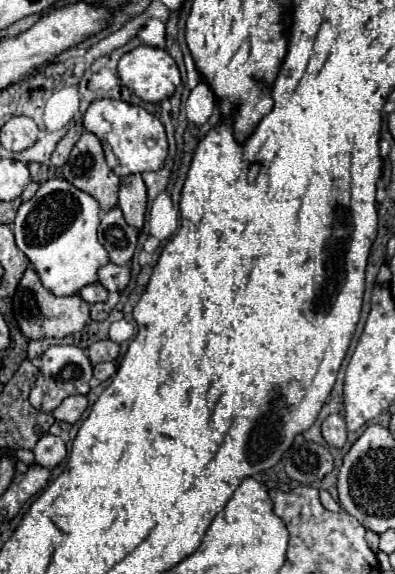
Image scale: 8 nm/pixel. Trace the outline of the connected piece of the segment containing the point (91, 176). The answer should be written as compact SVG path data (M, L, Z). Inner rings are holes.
M82 133L78 143L72 147L70 159L62 171L74 187L92 195L100 203L102 211L116 207L120 177L108 167L102 143L94 133Z

